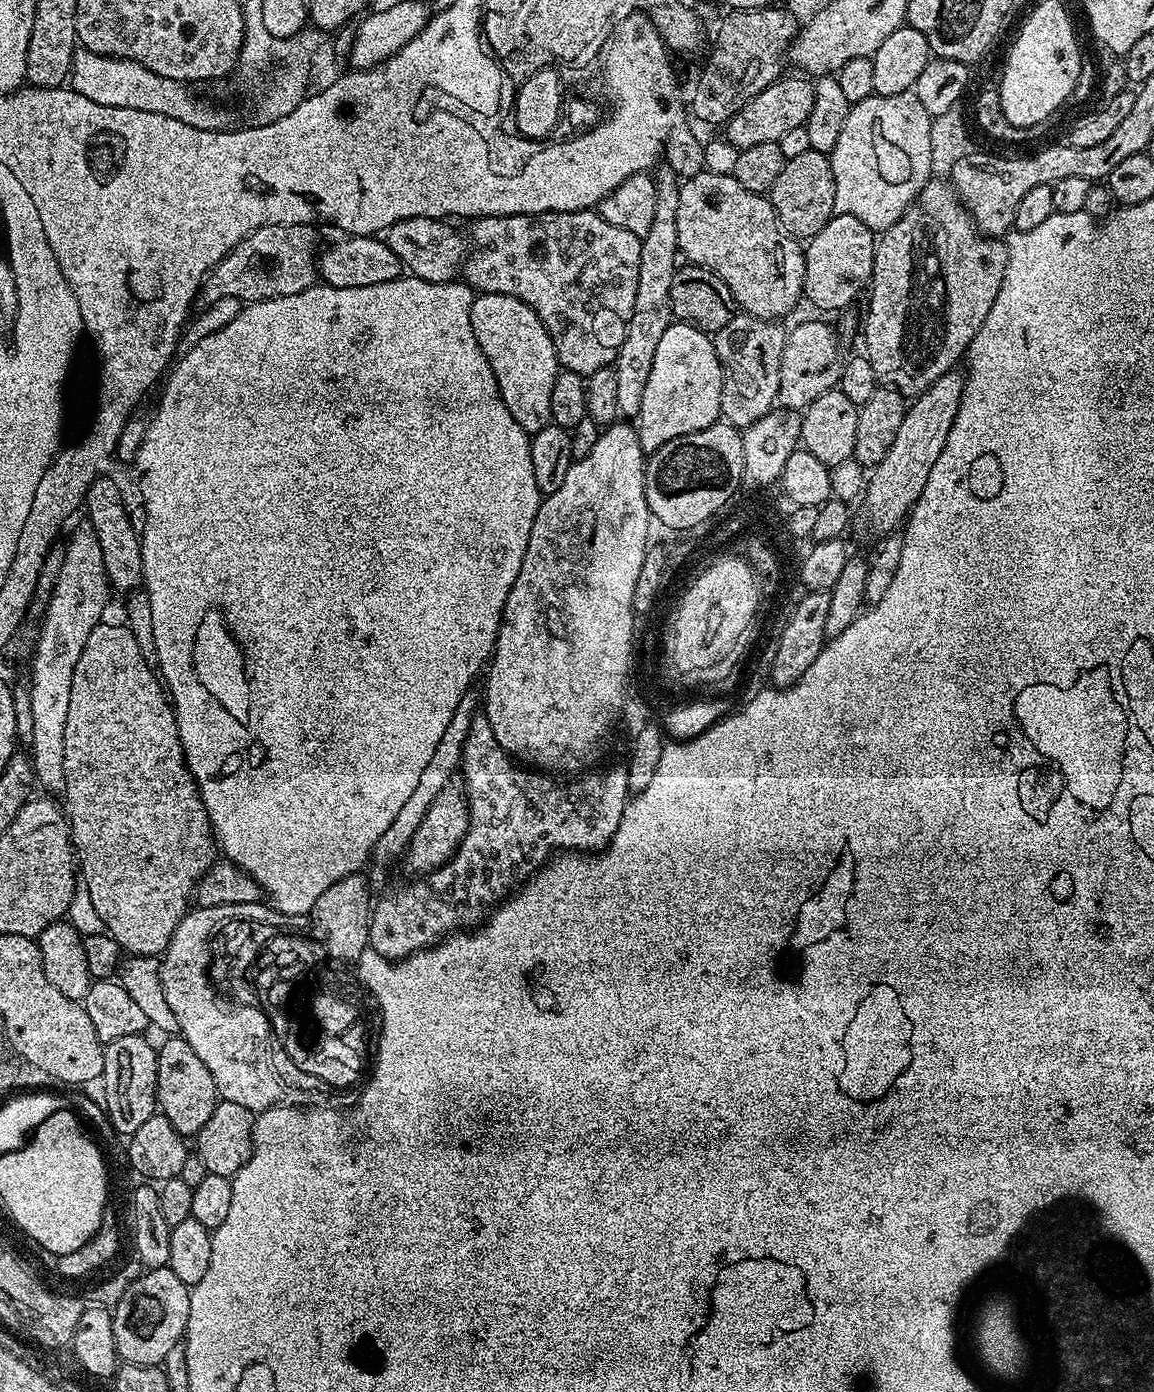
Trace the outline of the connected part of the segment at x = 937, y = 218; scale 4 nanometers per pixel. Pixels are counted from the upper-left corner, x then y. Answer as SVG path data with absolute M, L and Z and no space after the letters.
M937 178L929 179L928 183L922 186L922 190L916 196L916 200L914 203L910 205L910 207L904 211L902 214L902 218L898 218L898 222L894 222L894 226L890 226L884 232L879 233L878 239L876 241L876 253L874 254L874 266L872 267L872 278L870 281L870 287L866 292L866 300L868 296L868 313L864 316L864 348L863 351L866 353L868 361L870 362L870 366L874 366L874 374L876 375L877 381L885 388L892 388L895 392L900 392L905 396L905 398L915 398L921 396L927 388L933 384L934 382L938 382L938 378L942 378L942 374L946 374L947 372L953 371L957 367L956 364L961 363L962 357L967 353L968 347L970 346L970 342L976 337L978 334L978 330L982 326L982 322L986 322L986 314L990 314L990 306L994 306L994 298L998 298L998 289L1002 286L1002 278L1006 274L1006 262L1008 261L1008 246L1007 243L1003 239L993 238L991 236L984 235L983 232L980 231L976 226L975 220L972 219L970 213L968 213L968 209L964 207L960 202L959 196L956 195L956 189L952 187L951 183L947 179L944 180L936 180Z

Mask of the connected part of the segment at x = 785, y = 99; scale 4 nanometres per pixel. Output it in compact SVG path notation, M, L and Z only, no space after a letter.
M799 75L788 76L776 80L766 90L762 90L742 110L738 110L726 125L728 140L733 144L733 149L739 150L758 146L758 142L767 140L780 141L782 134L794 130L794 126L807 125L810 110L814 110L814 84L811 79L801 78Z

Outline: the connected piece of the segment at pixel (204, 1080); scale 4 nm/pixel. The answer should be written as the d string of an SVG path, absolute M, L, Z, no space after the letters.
M179 1034L167 1037L164 1045L159 1045L156 1053L156 1102L159 1111L185 1138L195 1137L196 1133L206 1126L210 1114L214 1114L218 1097L214 1078L210 1078L210 1070L202 1063L202 1058L190 1050L190 1042L186 1042Z

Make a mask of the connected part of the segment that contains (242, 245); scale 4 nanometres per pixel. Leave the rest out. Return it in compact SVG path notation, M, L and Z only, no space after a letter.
M267 224L255 228L220 259L200 286L199 299L216 304L229 296L239 302L282 298L311 288L318 280L317 229L310 224Z

